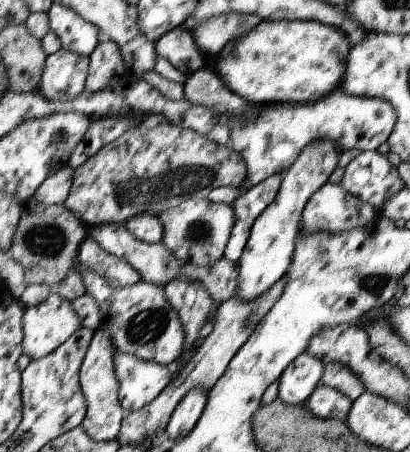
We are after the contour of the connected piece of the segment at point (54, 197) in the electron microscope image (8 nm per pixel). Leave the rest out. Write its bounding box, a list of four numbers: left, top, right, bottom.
[33,164,73,205]

